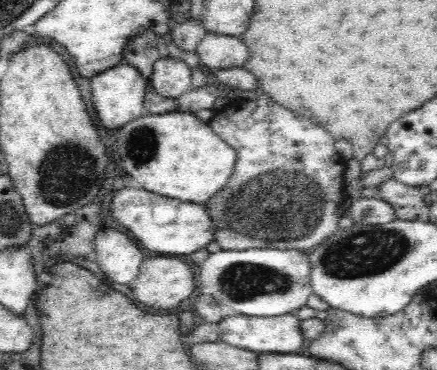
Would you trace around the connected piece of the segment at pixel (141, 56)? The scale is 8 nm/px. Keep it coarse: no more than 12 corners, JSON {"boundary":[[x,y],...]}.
{"boundary":[[132,33],[122,45],[121,63],[132,64],[149,80],[161,58],[159,36]]}

